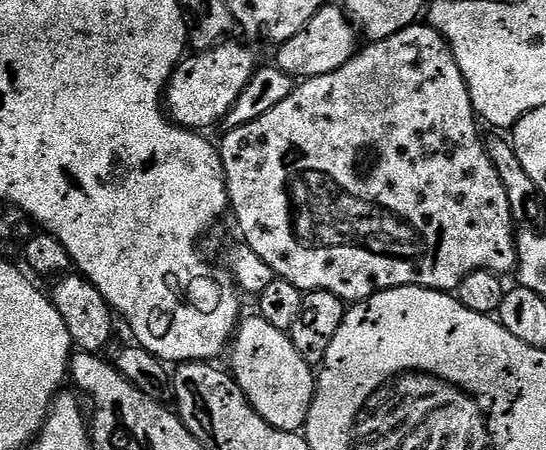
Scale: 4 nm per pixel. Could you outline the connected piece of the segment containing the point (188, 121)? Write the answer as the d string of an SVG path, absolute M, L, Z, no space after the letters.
M227 40L214 50L203 50L187 57L170 77L170 85L164 95L168 114L179 126L195 132L206 132L209 126L221 123L228 112L240 100L240 92L254 75L254 54L235 40Z

